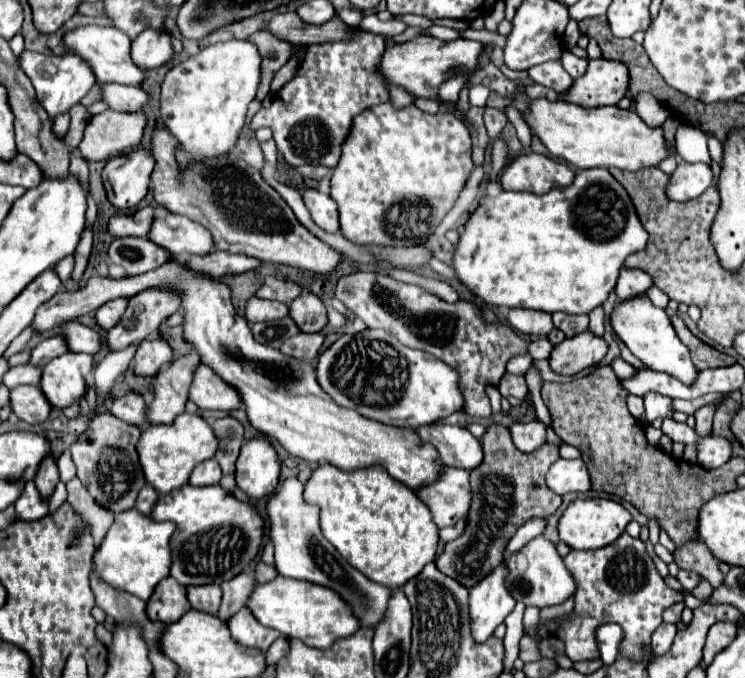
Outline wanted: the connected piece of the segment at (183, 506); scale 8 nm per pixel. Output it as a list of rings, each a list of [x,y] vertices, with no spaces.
[[[186,484],[176,492],[160,496],[156,506],[150,512],[154,520],[170,520],[176,524],[176,530],[170,538],[172,550],[172,568],[170,576],[178,580],[182,586],[202,586],[202,584],[220,584],[240,574],[240,570],[248,568],[248,564],[256,558],[262,546],[262,518],[254,510],[254,506],[236,500],[232,494],[226,494],[220,486],[192,486]]]

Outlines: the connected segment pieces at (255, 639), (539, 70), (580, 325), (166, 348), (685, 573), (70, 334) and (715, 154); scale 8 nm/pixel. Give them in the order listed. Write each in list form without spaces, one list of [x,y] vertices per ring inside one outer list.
[[[242,606],[232,616],[232,622],[228,622],[228,628],[236,642],[240,642],[244,646],[254,646],[260,650],[268,650],[270,644],[280,636],[278,630],[260,626],[260,622],[256,622],[256,618],[252,618],[252,612],[248,610],[248,606]]]
[[[560,60],[532,66],[532,70],[528,70],[528,76],[546,88],[554,88],[558,94],[566,92],[572,84],[572,76],[566,74],[566,70],[560,66]]]
[[[556,312],[552,318],[554,318],[554,326],[560,328],[566,336],[574,336],[574,334],[578,334],[578,332],[588,328],[588,316],[586,314],[574,316],[574,314]]]
[[[162,336],[146,338],[138,344],[136,356],[134,356],[134,370],[140,376],[152,376],[158,374],[162,364],[172,360],[172,348]]]
[[[680,570],[676,578],[678,578],[678,582],[680,582],[686,590],[692,590],[692,588],[698,584],[698,574],[692,572],[692,570]]]
[[[72,320],[62,326],[62,334],[66,336],[68,350],[72,352],[86,352],[86,354],[96,354],[104,346],[104,340],[100,338],[100,332]]]
[[[708,134],[708,149],[712,160],[722,164],[722,144],[714,136]]]

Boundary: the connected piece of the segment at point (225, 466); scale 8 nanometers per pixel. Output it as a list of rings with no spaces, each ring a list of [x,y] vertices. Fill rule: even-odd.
[[[222,418],[218,420],[216,426],[216,438],[218,438],[218,450],[216,450],[216,460],[220,462],[222,474],[234,474],[234,464],[240,454],[242,446],[242,424],[236,422],[234,418]],[[230,422],[230,424],[228,424]]]

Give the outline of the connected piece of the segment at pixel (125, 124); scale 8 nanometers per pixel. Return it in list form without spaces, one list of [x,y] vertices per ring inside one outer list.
[[[104,110],[90,118],[78,152],[84,160],[108,160],[112,152],[136,148],[142,140],[146,116],[142,112],[124,114]]]

